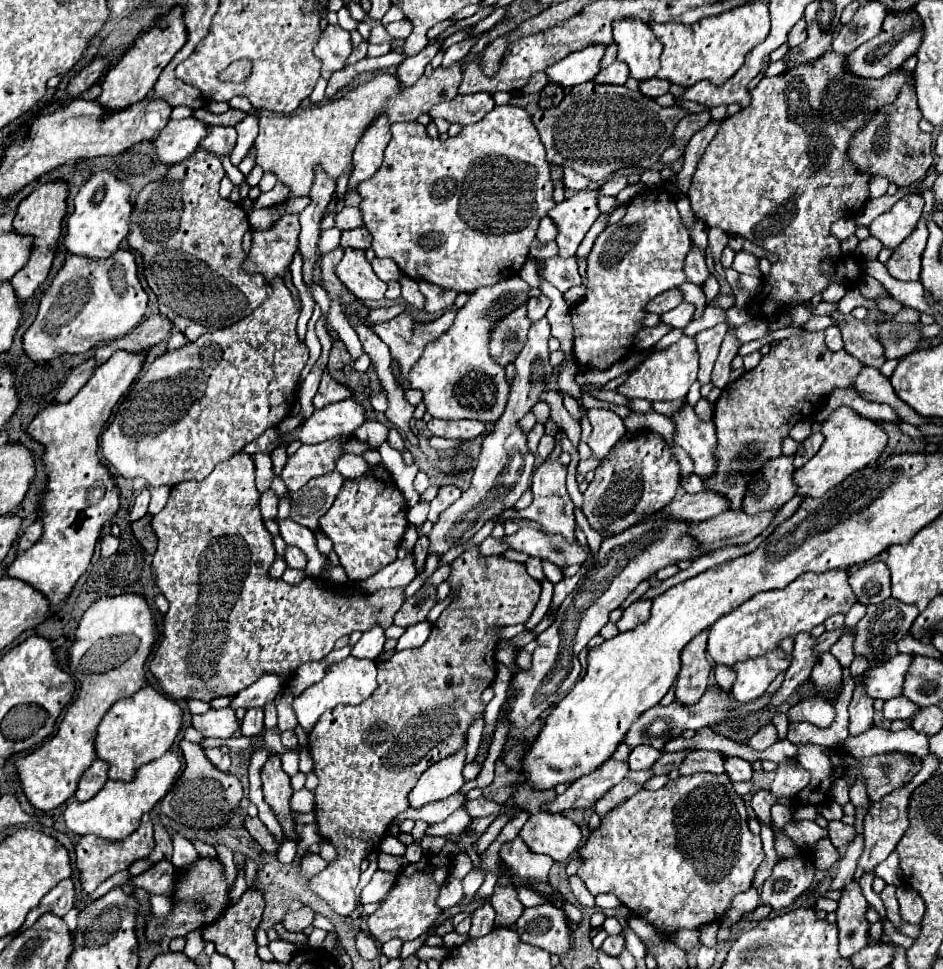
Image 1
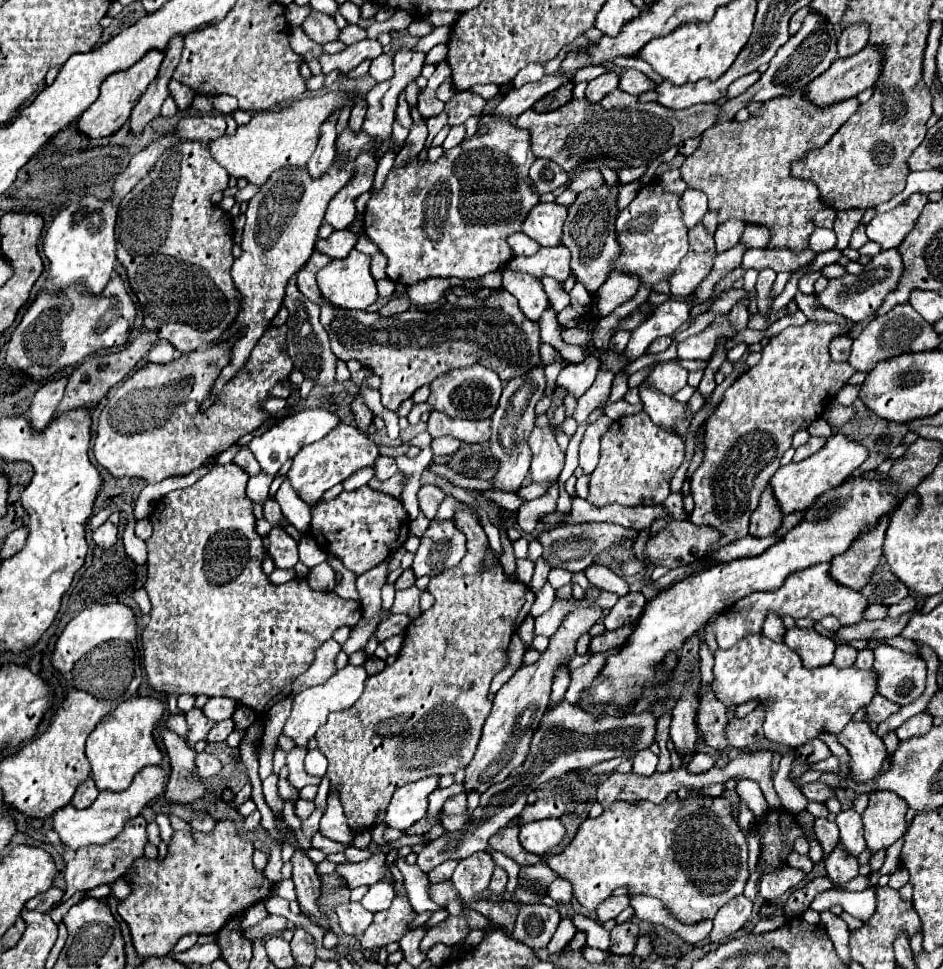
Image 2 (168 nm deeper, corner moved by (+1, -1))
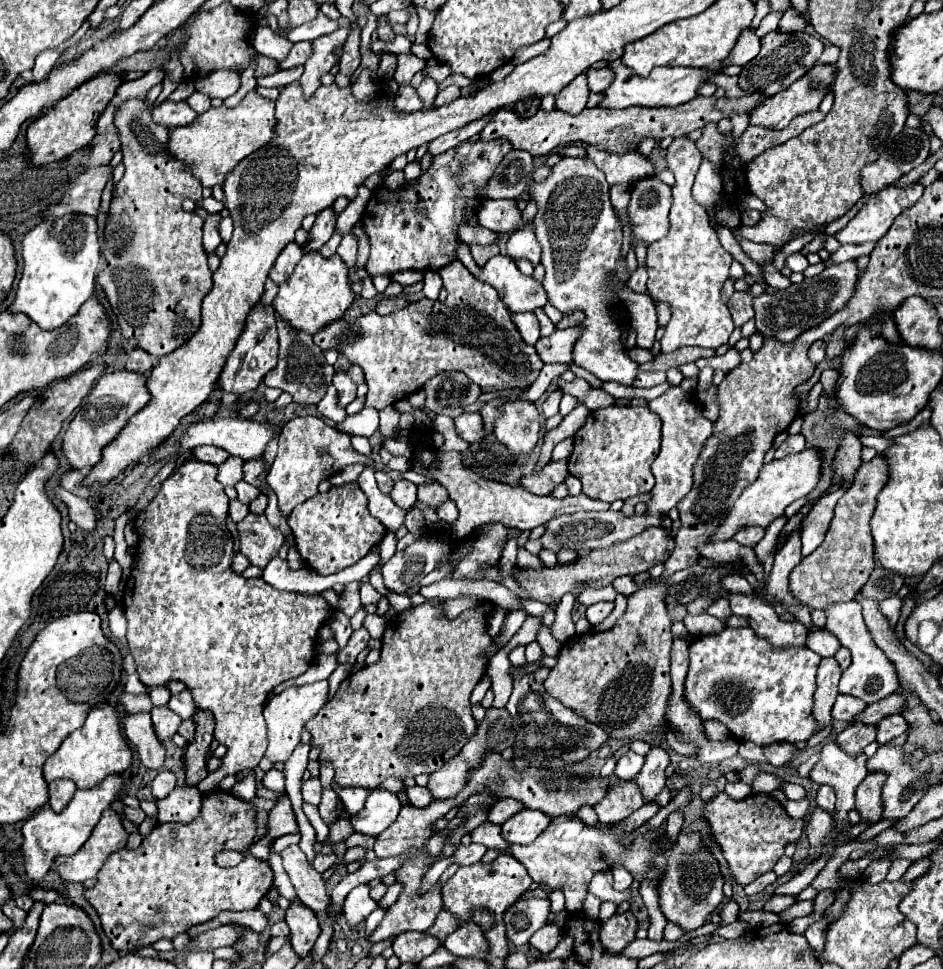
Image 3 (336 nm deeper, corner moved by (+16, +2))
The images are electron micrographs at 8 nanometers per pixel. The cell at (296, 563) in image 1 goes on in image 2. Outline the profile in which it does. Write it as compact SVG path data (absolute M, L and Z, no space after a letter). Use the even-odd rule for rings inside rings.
M273 527L269 531L269 535L265 537L265 547L267 547L267 553L273 559L275 567L293 569L295 563L299 561L295 539L289 537L281 527Z

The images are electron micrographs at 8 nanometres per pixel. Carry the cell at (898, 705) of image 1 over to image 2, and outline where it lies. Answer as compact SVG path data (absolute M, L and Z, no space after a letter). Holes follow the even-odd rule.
M873 695L873 699L869 701L869 705L865 705L867 711L867 719L871 723L881 723L883 719L887 719L891 713L895 713L899 707L895 707L895 703L887 703L887 699L883 699L881 695Z

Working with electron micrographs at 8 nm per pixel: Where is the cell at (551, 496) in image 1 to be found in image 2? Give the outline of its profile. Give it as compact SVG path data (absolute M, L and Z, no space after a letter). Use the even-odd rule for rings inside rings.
M535 425L531 429L531 435L529 435L527 443L529 443L529 449L531 449L529 473L531 473L533 481L557 479L561 469L563 469L565 455L555 441L553 427Z

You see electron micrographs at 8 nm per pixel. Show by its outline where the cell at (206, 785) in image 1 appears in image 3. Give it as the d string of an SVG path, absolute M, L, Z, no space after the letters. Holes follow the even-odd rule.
M148 712L126 716L124 732L126 732L128 740L138 748L138 756L144 766L148 766L148 768L162 766L162 762L166 758L166 750L158 742L156 732L152 730L152 718Z

